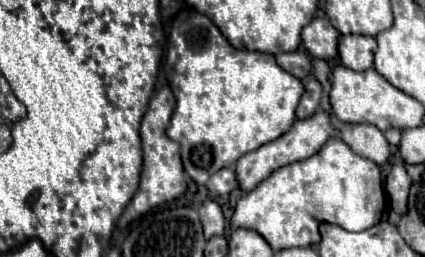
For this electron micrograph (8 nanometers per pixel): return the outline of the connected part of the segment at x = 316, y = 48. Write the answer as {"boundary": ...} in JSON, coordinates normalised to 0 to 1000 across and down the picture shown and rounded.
{"boundary":[[[741,70],[732,93],[722,93],[708,125],[708,148],[713,179],[736,226],[760,226],[769,241],[793,226],[798,125],[769,70]]]}

